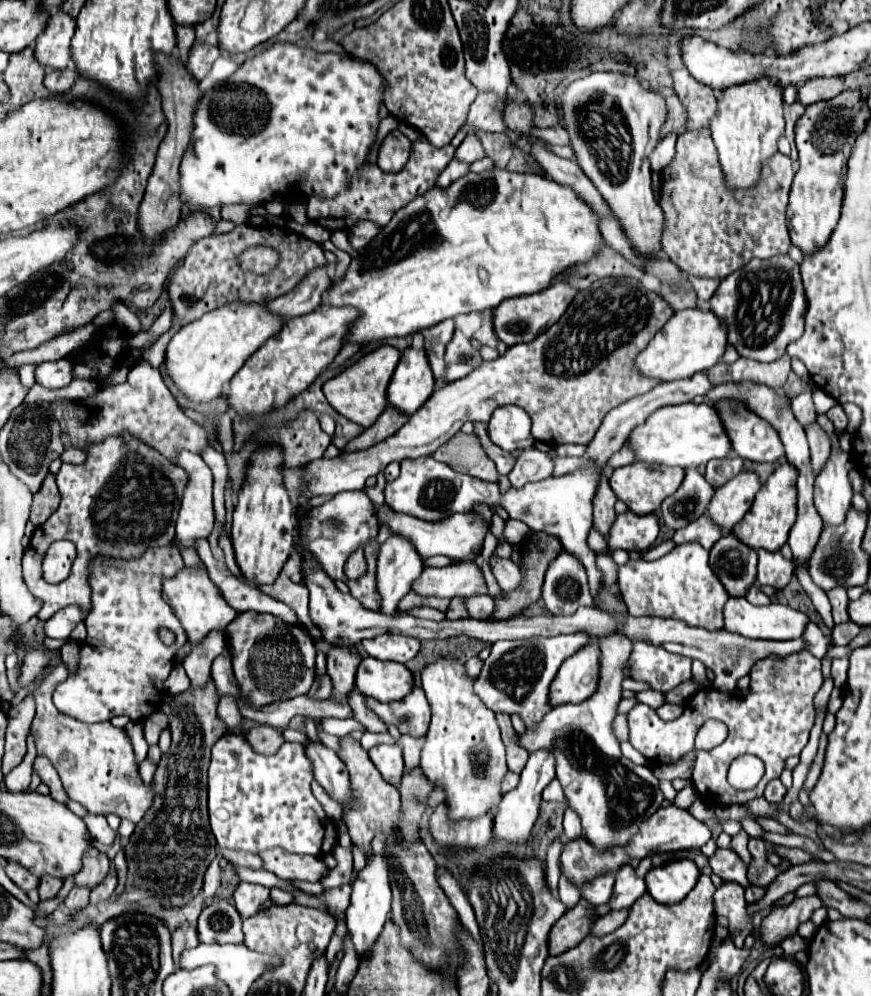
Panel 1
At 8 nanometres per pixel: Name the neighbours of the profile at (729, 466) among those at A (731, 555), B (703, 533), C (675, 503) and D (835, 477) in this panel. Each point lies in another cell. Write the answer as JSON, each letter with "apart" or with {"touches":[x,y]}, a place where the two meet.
{"A":"apart","B":"apart","C":{"touches":[708,481]},"D":"apart"}

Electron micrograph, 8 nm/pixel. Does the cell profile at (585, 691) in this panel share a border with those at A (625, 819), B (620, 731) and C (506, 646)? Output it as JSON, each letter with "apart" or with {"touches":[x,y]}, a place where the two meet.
{"A":{"touches":[597,683]},"B":"apart","C":{"touches":[558,670]}}

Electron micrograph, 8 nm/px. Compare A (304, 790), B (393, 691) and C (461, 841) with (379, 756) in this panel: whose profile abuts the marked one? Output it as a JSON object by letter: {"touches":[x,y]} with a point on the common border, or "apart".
{"A":"apart","B":"apart","C":"apart"}

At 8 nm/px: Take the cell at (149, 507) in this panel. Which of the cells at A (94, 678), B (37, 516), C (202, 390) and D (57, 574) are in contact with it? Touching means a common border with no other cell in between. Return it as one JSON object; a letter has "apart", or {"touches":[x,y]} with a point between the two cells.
{"A":{"touches":[113,560]},"B":{"touches":[58,504]},"C":"apart","D":{"touches":[72,562]}}

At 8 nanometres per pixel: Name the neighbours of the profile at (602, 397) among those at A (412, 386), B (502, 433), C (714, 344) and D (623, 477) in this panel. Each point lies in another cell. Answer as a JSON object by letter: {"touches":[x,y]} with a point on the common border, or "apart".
{"A":{"touches":[424,402]},"B":{"touches":[520,407]},"C":{"touches":[643,349]},"D":"apart"}

